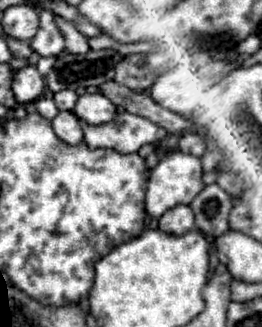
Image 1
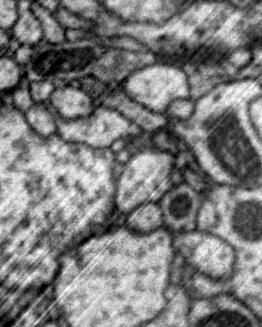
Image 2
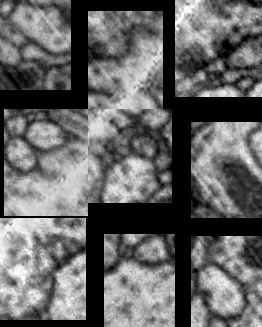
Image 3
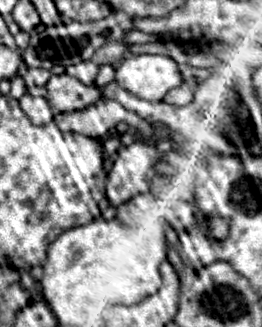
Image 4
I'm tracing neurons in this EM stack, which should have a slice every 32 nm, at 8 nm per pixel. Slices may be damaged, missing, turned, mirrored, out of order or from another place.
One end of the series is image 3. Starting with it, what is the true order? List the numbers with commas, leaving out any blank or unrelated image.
3, 1, 2, 4

